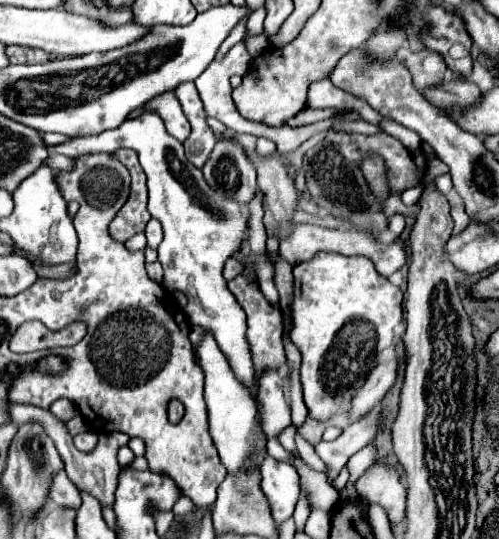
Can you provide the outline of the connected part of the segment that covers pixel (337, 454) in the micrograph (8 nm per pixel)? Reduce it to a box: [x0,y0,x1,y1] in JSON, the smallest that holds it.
[316,414,382,482]

